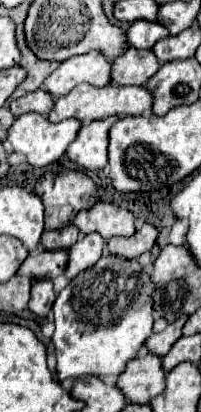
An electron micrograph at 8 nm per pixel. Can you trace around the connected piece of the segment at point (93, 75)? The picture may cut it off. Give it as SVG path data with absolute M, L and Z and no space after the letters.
M84 53L80 57L70 57L60 63L60 67L44 81L44 89L48 89L56 99L66 95L78 83L92 83L104 87L110 83L112 61L106 61L104 53Z

